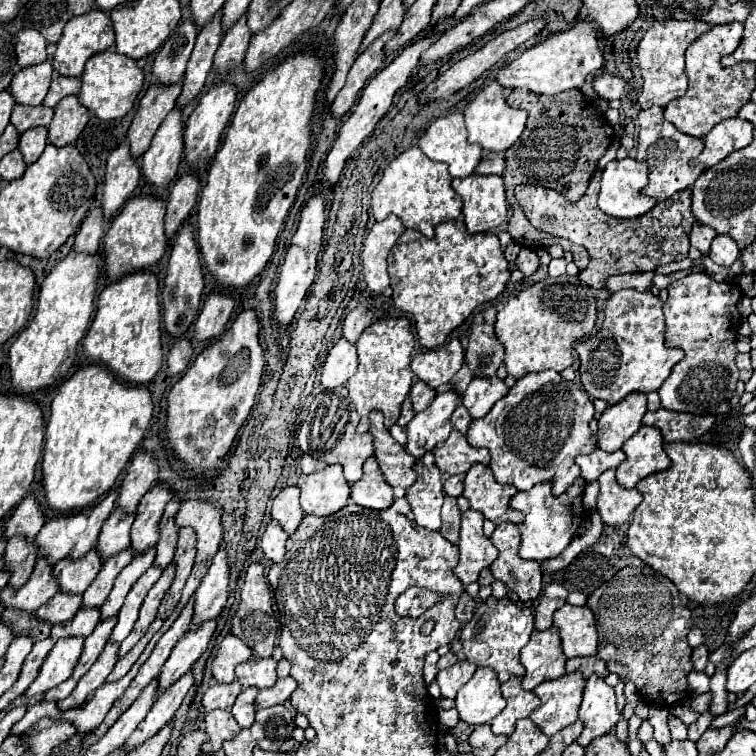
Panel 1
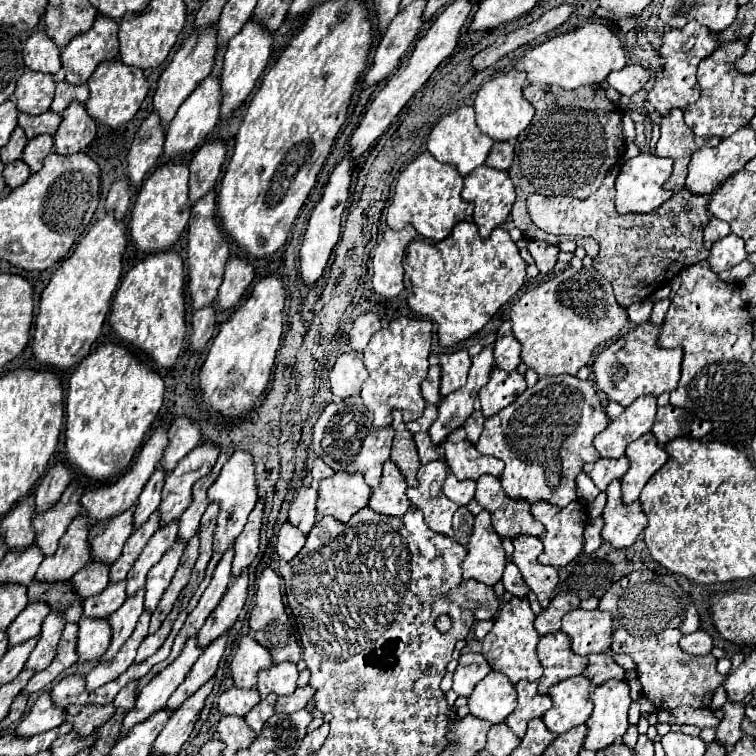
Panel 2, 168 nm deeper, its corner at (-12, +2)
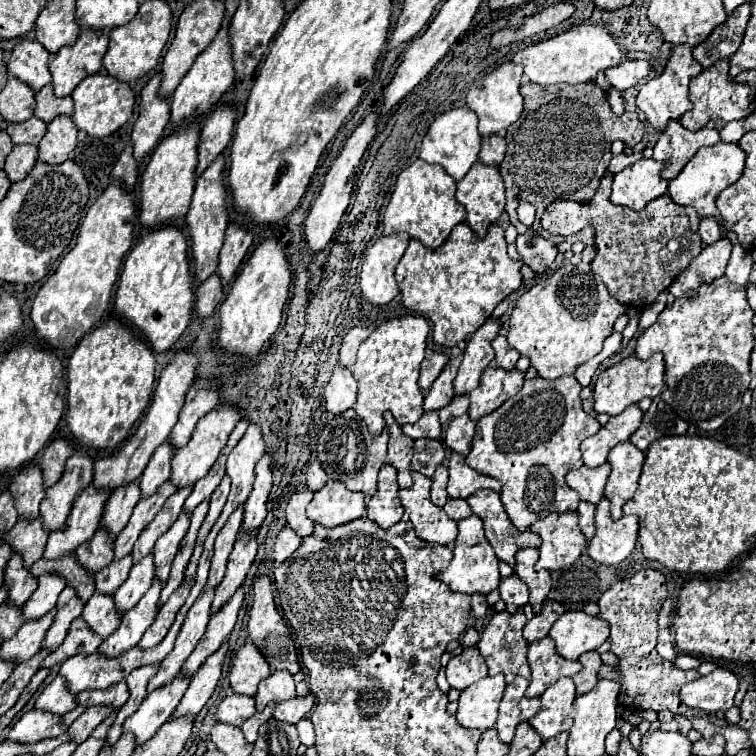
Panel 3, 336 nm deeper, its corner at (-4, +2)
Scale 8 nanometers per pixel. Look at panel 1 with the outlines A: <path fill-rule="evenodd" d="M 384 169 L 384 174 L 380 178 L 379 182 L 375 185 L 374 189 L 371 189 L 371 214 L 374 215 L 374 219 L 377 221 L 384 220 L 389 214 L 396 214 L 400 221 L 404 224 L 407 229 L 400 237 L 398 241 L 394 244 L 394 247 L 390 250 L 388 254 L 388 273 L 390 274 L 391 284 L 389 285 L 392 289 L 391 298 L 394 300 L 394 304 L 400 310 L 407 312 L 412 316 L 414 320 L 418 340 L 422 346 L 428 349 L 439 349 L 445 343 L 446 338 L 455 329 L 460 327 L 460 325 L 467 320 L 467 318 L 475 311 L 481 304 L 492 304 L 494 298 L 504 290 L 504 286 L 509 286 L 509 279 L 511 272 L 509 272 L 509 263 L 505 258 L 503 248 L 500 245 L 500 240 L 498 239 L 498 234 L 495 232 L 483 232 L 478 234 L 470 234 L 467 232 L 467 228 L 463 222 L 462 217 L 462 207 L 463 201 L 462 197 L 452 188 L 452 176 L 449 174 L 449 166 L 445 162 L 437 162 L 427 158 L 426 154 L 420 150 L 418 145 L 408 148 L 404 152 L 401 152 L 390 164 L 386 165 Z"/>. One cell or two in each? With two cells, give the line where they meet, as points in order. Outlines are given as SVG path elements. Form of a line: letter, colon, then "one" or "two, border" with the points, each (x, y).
A: two, border (461, 216), (441, 222), (434, 229), (431, 237), (417, 230), (407, 229)

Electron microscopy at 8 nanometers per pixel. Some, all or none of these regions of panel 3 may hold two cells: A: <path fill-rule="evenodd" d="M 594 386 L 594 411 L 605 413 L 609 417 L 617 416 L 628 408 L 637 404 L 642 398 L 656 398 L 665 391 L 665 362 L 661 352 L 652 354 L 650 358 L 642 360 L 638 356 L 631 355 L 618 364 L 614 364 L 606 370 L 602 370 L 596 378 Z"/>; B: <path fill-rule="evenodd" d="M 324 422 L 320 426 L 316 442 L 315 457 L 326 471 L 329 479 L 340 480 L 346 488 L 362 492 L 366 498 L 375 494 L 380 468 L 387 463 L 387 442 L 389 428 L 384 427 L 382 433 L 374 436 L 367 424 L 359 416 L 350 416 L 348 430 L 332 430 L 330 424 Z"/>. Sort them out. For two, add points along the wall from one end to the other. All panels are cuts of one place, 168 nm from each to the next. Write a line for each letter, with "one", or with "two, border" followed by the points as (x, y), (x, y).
A: one
B: one

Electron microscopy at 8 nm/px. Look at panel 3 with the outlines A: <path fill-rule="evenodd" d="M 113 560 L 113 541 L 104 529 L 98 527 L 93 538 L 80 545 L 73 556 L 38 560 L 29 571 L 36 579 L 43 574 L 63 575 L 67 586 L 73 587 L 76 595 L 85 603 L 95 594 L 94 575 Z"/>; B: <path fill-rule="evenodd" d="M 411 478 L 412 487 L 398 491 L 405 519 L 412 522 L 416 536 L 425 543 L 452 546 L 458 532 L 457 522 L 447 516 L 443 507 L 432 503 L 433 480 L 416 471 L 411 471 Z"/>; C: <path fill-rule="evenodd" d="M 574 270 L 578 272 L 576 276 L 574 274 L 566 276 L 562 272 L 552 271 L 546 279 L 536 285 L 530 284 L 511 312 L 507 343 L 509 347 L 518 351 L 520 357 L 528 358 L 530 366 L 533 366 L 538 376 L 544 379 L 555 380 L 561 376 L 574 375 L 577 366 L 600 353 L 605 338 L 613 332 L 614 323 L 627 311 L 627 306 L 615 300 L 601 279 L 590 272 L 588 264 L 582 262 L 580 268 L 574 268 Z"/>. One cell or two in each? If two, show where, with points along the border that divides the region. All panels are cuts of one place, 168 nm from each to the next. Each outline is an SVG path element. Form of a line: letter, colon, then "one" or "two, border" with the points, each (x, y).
A: two, border (74, 554), (77, 561), (93, 575)
B: one
C: one

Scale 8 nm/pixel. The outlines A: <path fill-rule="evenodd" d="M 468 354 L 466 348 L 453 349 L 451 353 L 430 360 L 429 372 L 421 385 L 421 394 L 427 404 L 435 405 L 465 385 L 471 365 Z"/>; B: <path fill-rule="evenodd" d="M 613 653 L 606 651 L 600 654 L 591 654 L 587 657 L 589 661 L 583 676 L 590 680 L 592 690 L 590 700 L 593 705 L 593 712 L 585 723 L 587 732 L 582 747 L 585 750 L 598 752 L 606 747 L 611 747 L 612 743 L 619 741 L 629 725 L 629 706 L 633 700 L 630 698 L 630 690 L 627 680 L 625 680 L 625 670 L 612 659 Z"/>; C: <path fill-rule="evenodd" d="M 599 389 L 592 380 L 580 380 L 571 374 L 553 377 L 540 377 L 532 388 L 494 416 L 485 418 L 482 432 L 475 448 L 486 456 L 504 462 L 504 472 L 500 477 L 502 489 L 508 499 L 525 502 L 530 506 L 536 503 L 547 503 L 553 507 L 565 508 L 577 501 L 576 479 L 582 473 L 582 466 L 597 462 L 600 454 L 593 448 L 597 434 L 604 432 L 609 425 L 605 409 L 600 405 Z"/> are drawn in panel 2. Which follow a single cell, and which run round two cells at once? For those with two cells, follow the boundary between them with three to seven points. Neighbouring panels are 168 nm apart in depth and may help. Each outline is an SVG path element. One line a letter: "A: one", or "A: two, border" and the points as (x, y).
A: two, border (437, 358), (440, 367), (438, 393), (441, 397)
B: two, border (623, 679), (608, 679), (594, 688)
C: one

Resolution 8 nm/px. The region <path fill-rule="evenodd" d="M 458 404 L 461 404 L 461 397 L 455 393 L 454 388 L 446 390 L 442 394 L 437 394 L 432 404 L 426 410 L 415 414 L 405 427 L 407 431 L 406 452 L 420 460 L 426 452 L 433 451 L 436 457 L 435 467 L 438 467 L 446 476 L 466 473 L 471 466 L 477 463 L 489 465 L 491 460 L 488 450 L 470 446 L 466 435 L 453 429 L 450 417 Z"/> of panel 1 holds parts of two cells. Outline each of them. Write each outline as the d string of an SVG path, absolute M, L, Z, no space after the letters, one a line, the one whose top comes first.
M454 388L437 394L432 404L418 412L406 425L406 452L420 460L426 452L434 451L437 444L445 442L453 429L450 423L452 411L461 404L461 397Z
M452 429L450 436L445 442L437 444L433 451L435 467L446 476L466 473L474 464L490 463L490 454L484 448L474 448L468 444L465 434Z

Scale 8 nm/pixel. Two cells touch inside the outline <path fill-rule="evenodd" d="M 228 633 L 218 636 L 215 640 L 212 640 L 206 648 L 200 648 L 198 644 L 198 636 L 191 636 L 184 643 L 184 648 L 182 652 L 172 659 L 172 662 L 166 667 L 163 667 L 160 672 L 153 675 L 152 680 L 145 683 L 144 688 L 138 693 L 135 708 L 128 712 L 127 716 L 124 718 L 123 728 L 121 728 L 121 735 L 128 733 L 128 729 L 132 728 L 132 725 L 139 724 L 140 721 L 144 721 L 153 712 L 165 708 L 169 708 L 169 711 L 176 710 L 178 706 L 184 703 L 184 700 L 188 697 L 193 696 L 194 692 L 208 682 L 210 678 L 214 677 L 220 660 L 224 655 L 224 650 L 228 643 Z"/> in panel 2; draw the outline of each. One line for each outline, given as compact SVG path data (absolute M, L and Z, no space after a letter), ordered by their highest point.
M228 633L218 636L215 640L212 640L206 648L203 649L201 656L198 657L194 666L192 666L188 675L184 679L184 682L178 686L178 689L174 691L172 696L170 696L168 703L166 705L169 711L176 710L178 706L184 703L184 700L188 697L193 696L194 692L208 682L210 678L214 677L220 660L224 655L224 650L228 643Z
M198 636L189 637L178 657L153 675L152 680L147 681L138 693L135 708L124 718L121 735L128 733L132 725L146 720L153 712L165 708L170 696L184 682L202 652L203 648L198 644Z

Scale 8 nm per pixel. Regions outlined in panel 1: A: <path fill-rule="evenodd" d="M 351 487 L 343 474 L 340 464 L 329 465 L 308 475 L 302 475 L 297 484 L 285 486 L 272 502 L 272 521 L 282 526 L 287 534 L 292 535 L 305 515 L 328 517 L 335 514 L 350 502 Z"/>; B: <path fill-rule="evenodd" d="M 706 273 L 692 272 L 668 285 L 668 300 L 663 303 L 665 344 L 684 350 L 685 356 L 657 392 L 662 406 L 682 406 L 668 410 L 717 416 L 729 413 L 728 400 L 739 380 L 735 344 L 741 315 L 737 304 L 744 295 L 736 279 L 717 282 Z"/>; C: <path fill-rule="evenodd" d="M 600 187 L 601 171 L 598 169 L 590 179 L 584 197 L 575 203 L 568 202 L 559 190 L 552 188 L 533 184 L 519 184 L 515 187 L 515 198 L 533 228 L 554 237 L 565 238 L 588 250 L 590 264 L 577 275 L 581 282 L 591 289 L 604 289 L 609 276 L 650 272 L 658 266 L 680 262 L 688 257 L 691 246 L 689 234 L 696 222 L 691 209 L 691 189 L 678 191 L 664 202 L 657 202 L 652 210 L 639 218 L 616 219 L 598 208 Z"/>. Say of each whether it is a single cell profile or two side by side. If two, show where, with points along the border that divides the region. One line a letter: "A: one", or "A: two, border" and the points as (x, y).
A: two, border (297, 484), (299, 504), (305, 514)
B: one
C: one

